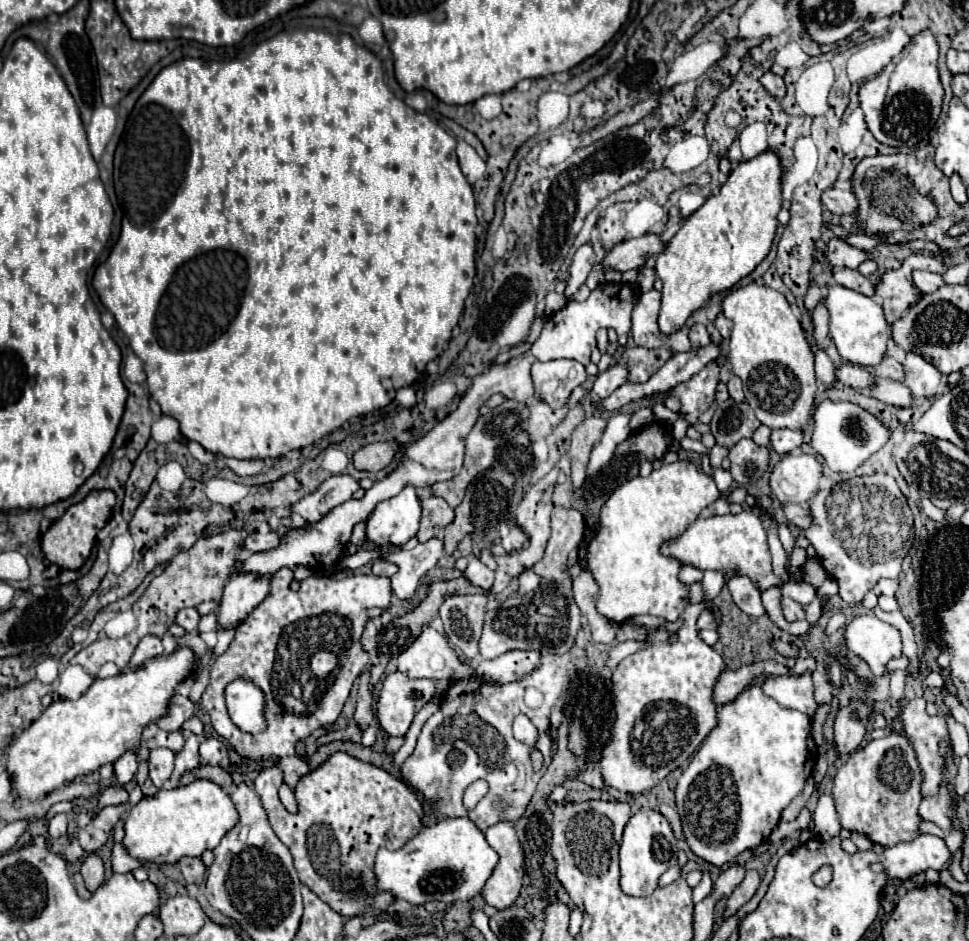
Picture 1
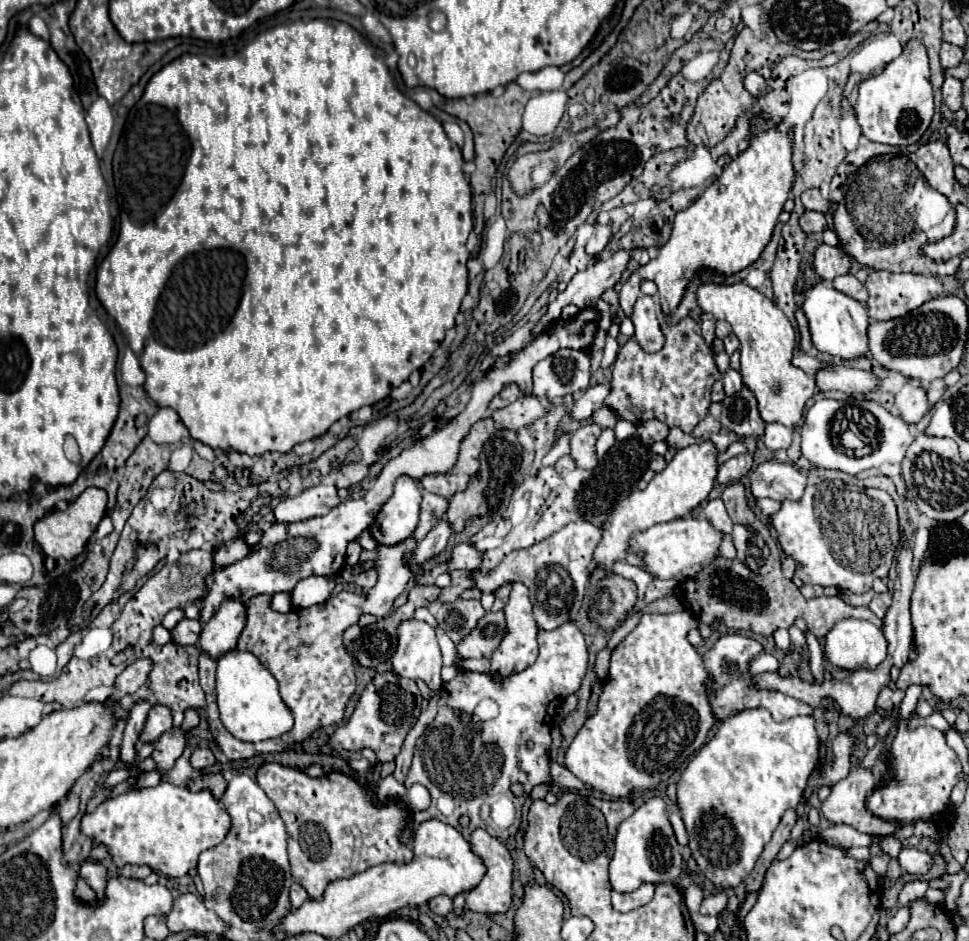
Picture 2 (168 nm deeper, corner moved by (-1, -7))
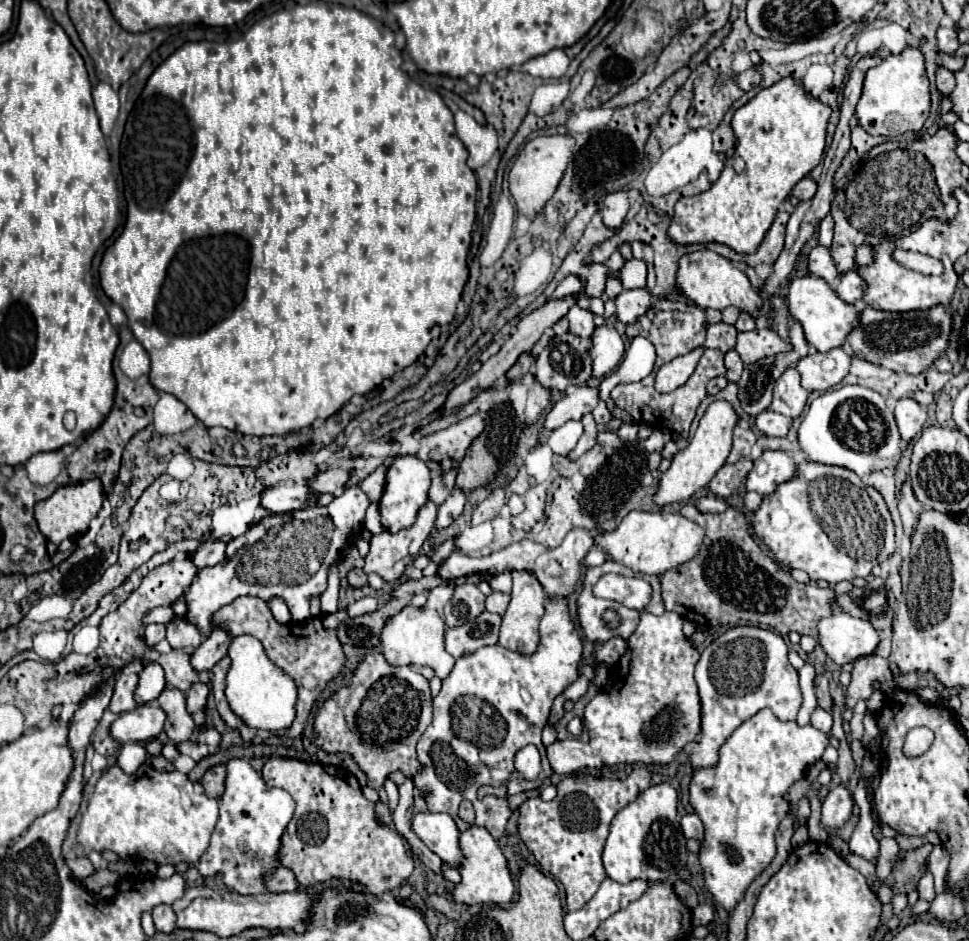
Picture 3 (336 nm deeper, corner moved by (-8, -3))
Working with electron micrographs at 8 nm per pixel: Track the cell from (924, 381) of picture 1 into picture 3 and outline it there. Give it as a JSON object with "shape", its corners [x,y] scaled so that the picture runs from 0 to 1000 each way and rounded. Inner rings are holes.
{"shape":[[[937,421],[927,425],[923,434],[923,442],[931,470],[941,470],[943,463],[951,459],[951,453],[956,448],[956,434]]]}

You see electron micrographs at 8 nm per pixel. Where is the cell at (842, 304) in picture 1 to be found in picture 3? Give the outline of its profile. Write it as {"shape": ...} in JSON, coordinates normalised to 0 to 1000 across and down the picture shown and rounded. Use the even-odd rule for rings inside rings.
{"shape":[[[840,291],[830,295],[819,295],[813,300],[811,325],[815,338],[826,342],[834,366],[838,366],[844,374],[854,374],[857,370],[869,368],[873,361],[873,353],[877,353],[877,349],[885,344],[885,329],[879,323],[867,319],[867,315],[854,304],[854,300],[850,300]]]}

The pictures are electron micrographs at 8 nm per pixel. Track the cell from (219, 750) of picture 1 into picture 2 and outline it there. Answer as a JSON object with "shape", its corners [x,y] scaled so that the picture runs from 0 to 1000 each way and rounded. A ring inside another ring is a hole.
{"shape":[[[205,795],[203,799],[199,799],[199,803],[197,803],[197,814],[199,816],[203,816],[203,818],[209,818],[209,816],[214,816],[214,814],[220,814],[224,808],[222,808],[222,803],[220,803],[220,799],[216,797],[216,795]]]}

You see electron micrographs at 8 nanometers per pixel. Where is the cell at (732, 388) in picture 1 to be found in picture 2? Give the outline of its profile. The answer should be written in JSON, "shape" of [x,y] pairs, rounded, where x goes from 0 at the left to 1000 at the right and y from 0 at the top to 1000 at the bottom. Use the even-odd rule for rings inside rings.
{"shape":[[[750,393],[748,400],[746,400],[746,410],[748,410],[748,419],[750,421],[756,421],[761,419],[765,412],[767,412],[767,406],[765,406],[765,400],[761,393]]]}

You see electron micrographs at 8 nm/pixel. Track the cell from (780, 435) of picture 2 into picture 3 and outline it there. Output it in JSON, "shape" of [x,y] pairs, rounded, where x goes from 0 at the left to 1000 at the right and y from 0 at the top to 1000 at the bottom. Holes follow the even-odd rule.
{"shape":[[[788,436],[778,444],[778,451],[791,463],[809,463],[813,459],[815,446],[799,436]]]}

